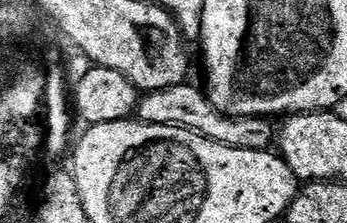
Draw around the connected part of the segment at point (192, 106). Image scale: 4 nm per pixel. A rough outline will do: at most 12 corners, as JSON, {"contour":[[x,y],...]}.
{"contour":[[205,89],[151,90],[138,103],[148,124],[194,130],[241,150],[270,150],[270,118],[230,118]]}

